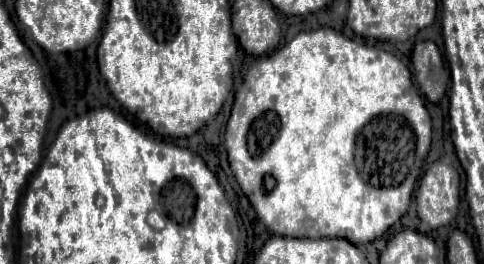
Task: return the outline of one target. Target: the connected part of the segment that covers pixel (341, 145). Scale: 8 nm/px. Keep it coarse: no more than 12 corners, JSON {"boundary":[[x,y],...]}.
{"boundary":[[328,27],[254,61],[230,169],[274,235],[382,237],[432,119]]}

